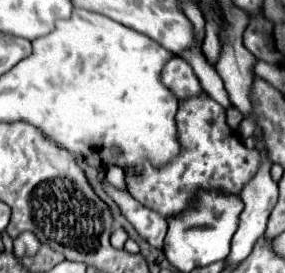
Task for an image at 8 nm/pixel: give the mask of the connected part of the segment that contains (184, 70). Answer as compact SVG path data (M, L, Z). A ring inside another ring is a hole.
M173 56L161 72L161 82L173 92L173 96L183 102L189 98L197 98L203 94L203 88L199 84L199 78L195 76L189 62L185 62L181 56Z

